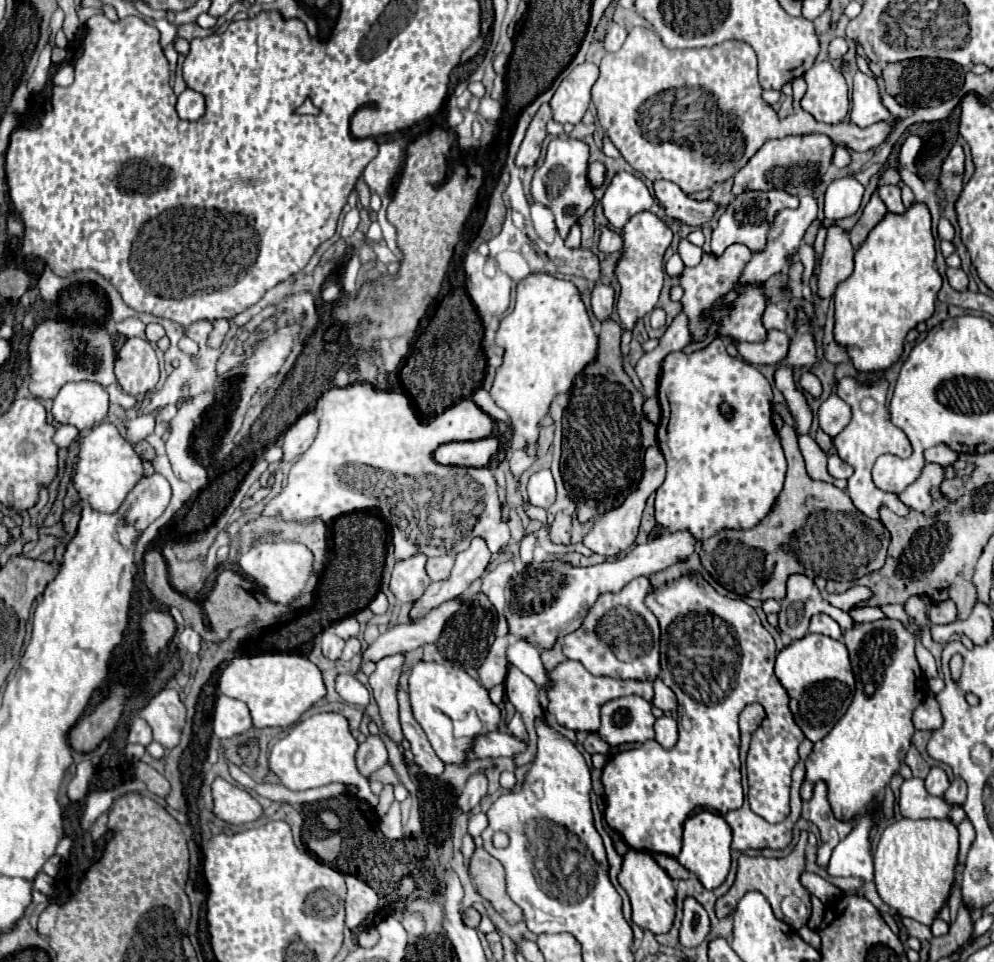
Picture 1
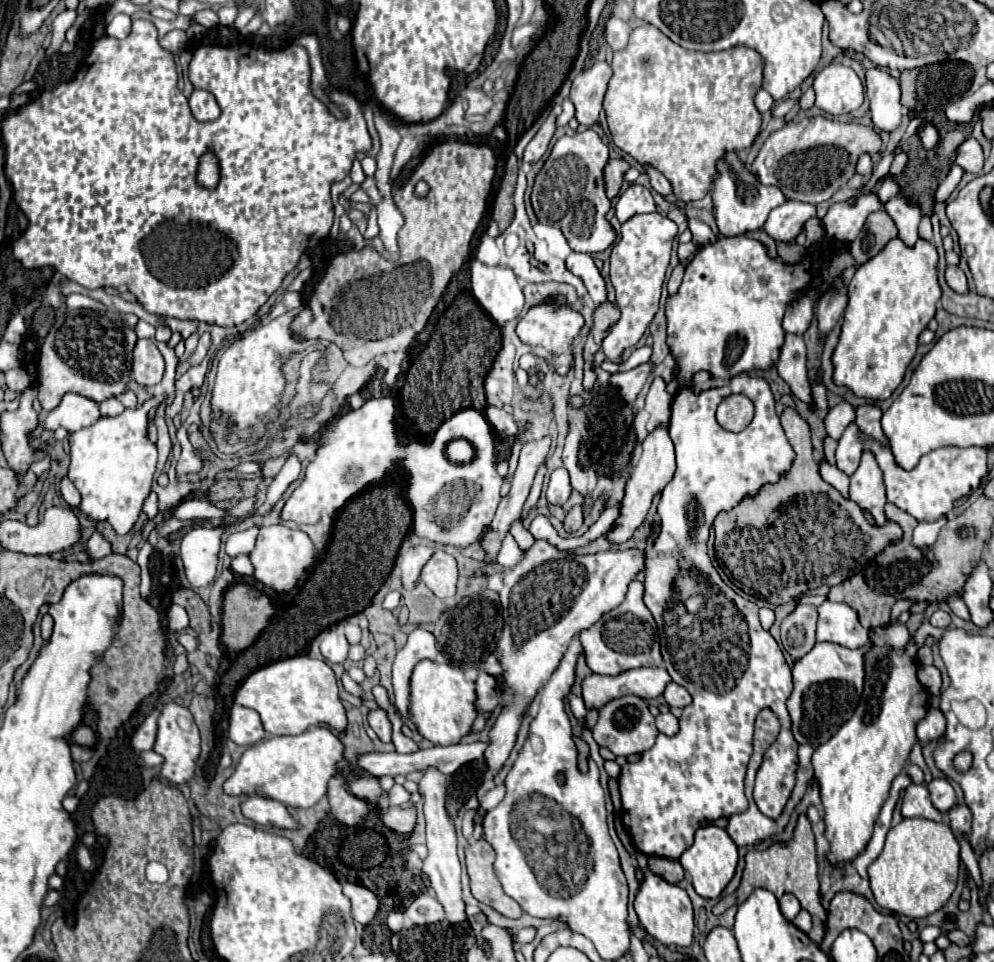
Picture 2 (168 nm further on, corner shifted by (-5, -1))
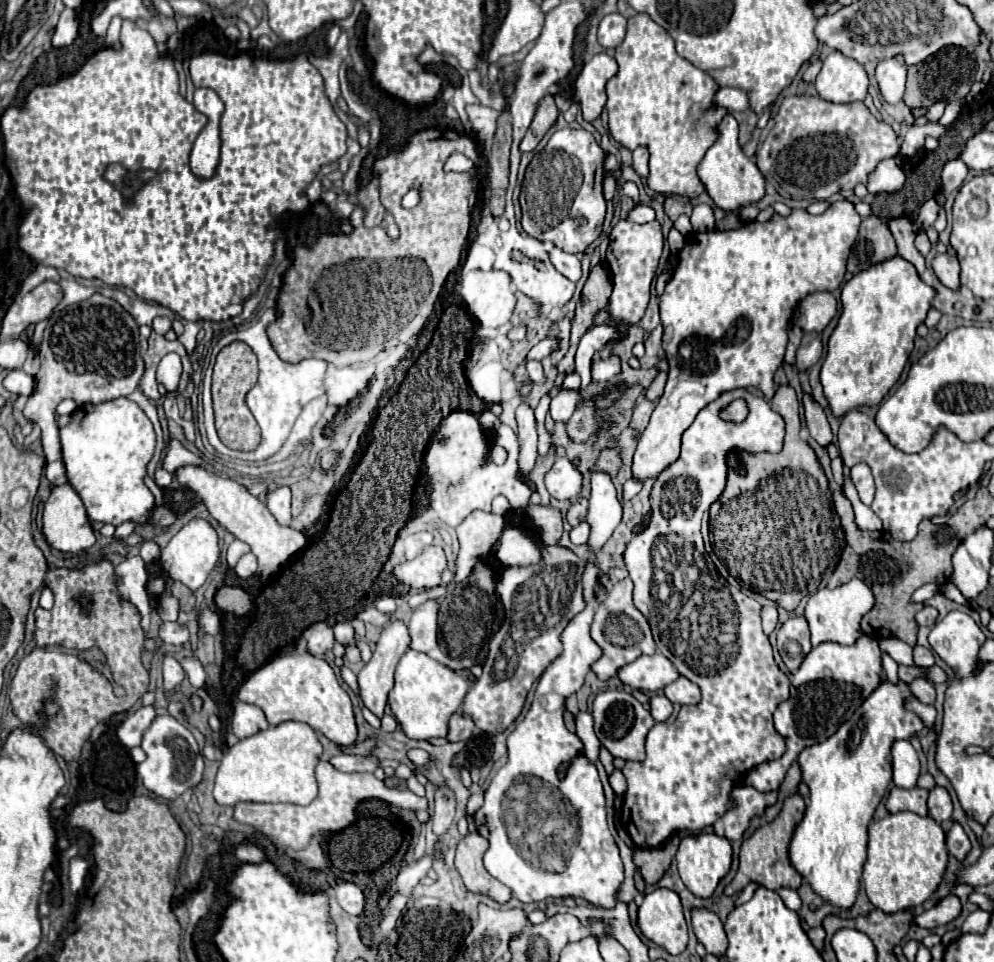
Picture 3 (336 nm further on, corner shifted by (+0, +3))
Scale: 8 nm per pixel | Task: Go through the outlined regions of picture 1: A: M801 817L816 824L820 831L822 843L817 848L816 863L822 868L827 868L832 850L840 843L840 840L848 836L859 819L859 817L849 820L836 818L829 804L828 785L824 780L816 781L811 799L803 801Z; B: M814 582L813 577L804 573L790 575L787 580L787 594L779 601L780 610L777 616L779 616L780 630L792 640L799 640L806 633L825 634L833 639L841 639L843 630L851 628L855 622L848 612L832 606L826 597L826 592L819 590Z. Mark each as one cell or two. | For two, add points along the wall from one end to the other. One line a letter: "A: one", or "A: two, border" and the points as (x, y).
A: one
B: two, border (842, 630), (829, 615), (820, 612), (816, 613), (809, 620), (809, 632)

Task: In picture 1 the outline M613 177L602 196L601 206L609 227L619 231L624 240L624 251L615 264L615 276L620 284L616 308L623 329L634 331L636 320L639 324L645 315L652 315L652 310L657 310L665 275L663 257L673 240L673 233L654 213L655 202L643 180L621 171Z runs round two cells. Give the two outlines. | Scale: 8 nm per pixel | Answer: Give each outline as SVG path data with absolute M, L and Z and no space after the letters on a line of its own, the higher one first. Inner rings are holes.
M616 172L602 196L604 216L609 227L622 231L626 222L644 210L653 210L654 200L646 184L630 172Z
M644 210L634 214L620 233L624 240L624 251L615 264L615 276L620 284L616 308L623 329L634 331L636 320L639 324L645 315L652 315L652 310L655 312L657 310L656 305L665 275L663 257L673 240L673 233L671 228L656 216L654 210Z

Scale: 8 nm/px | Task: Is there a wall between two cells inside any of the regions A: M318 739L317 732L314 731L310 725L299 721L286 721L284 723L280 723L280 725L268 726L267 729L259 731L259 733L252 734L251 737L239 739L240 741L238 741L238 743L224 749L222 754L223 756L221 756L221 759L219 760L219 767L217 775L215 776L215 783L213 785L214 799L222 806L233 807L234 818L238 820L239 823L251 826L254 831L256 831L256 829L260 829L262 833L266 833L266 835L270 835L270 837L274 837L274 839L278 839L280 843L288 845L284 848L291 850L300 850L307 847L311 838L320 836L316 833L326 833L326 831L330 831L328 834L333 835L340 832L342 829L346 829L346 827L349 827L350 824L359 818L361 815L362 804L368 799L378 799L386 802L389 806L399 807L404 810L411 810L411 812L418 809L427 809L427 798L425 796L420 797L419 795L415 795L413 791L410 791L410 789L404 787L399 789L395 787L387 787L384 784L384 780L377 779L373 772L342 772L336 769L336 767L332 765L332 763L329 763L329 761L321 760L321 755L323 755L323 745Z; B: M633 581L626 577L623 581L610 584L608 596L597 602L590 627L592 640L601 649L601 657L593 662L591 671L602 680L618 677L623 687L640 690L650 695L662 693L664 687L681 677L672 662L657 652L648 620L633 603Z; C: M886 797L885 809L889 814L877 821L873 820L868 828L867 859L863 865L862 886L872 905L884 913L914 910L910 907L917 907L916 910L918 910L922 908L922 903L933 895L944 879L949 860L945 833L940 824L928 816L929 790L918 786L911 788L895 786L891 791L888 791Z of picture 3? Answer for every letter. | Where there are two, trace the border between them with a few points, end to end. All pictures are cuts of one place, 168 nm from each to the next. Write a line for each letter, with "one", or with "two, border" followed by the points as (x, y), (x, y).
A: two, border (321, 760), (314, 770), (318, 790), (306, 805), (242, 800), (234, 807)
B: two, border (657, 652), (649, 655), (643, 654), (632, 662), (624, 664), (616, 672), (617, 675)
C: two, border (889, 814), (899, 810), (908, 810), (921, 816), (927, 816)

